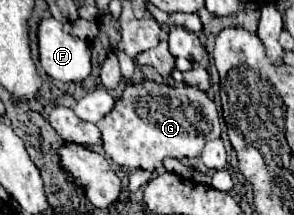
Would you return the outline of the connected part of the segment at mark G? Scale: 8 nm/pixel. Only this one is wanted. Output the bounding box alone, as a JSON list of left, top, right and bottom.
[97,81,221,171]

